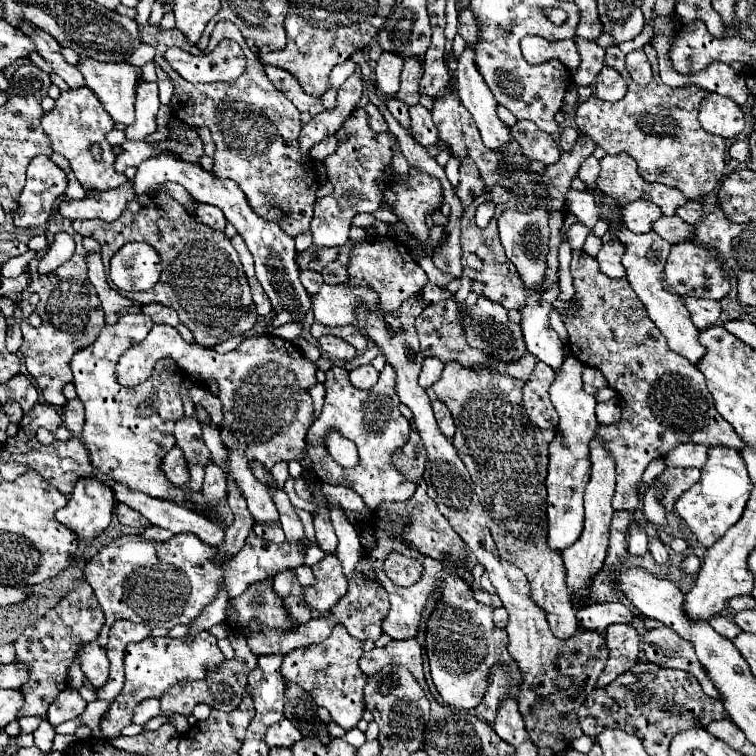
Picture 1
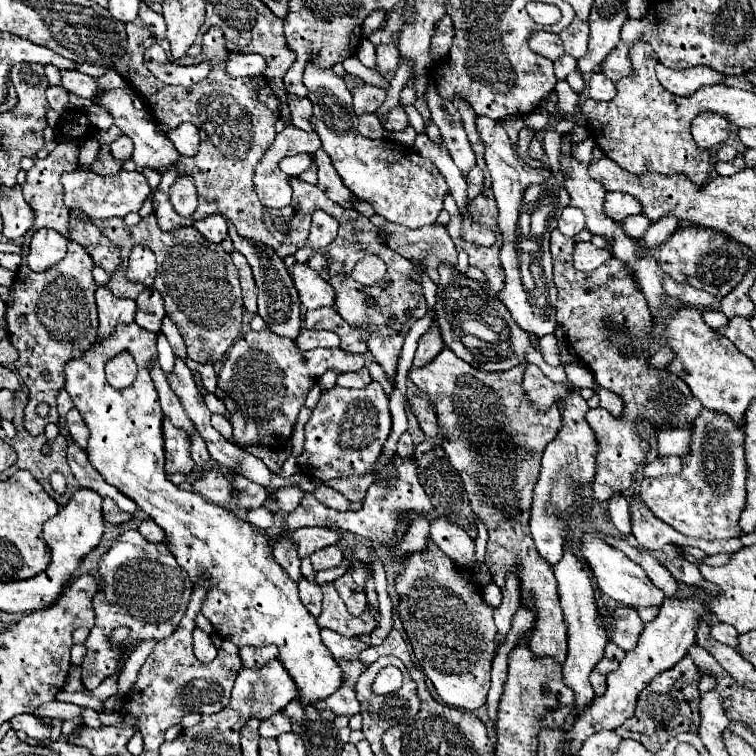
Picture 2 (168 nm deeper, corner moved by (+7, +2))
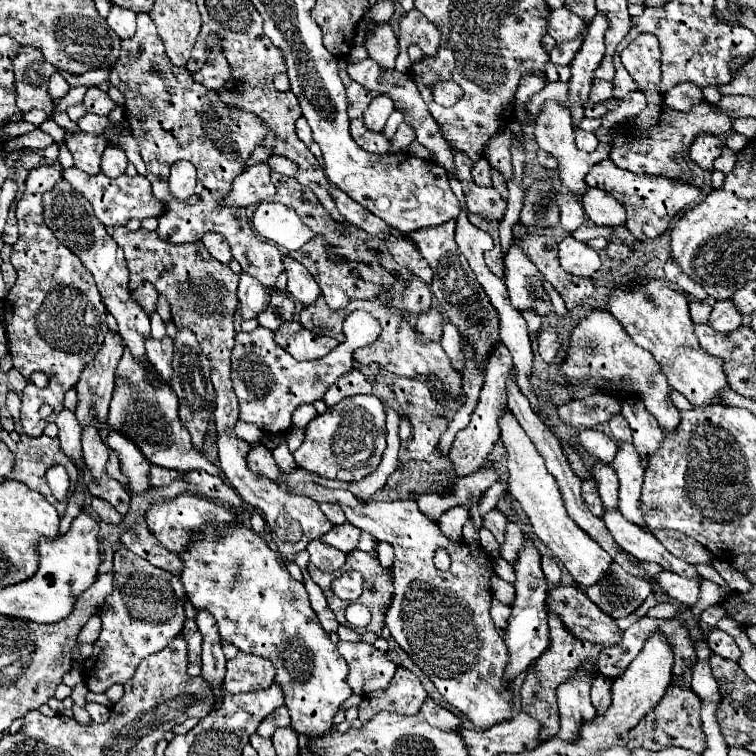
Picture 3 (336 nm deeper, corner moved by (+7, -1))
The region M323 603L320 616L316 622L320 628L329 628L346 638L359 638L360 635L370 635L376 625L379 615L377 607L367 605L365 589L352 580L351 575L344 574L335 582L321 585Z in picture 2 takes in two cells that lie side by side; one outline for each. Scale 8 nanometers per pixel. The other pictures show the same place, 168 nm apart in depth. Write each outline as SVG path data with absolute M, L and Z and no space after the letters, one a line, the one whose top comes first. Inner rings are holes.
M348 574L336 579L334 586L349 613L357 616L361 615L367 606L365 589L362 586L358 586L352 580L351 575Z
M334 582L321 585L323 603L320 616L316 622L320 628L329 628L346 638L359 638L360 635L370 635L376 625L379 615L377 607L366 606L361 615L349 613L346 605L340 598Z

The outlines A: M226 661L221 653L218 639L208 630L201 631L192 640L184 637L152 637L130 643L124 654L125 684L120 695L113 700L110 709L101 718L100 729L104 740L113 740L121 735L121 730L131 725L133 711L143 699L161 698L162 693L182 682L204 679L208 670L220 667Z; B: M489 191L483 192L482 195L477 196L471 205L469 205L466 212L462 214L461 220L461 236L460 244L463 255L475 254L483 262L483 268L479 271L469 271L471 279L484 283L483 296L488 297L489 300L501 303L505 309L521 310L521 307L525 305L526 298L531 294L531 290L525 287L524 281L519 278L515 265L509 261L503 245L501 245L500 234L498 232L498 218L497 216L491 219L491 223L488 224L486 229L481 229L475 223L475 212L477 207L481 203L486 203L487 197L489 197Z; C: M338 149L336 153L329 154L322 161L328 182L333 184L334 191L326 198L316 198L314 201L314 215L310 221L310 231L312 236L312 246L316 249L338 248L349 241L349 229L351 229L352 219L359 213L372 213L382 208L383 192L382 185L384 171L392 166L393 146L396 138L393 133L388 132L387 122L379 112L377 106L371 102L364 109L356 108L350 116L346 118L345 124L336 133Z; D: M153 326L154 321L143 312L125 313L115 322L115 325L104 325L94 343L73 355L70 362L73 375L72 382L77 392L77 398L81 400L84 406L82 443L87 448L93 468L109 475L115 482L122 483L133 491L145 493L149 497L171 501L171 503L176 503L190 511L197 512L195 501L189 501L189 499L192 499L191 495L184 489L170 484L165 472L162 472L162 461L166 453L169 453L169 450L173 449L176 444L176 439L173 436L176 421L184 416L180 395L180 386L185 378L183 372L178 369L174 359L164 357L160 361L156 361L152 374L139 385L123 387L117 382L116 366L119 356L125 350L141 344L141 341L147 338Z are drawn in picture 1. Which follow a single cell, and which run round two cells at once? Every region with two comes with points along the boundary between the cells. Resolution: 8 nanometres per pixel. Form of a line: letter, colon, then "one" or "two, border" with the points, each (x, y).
A: one
B: one
C: two, border (364, 109), (368, 125), (377, 133), (387, 132)
D: one

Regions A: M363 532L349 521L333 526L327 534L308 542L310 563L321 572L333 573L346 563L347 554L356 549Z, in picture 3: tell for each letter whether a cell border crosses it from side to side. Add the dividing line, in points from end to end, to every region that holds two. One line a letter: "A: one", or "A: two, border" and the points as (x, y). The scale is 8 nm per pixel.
A: two, border (320, 537), (333, 546), (346, 554)

